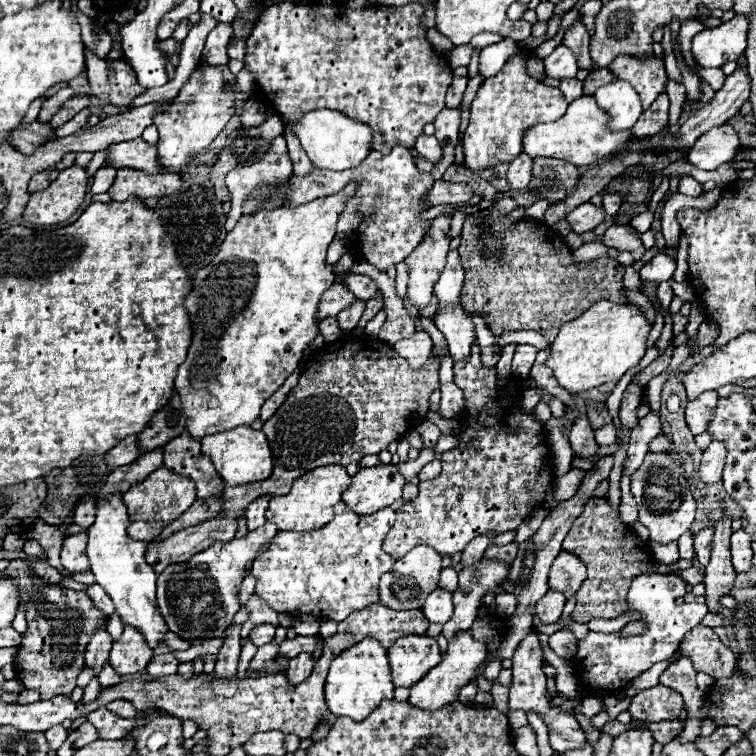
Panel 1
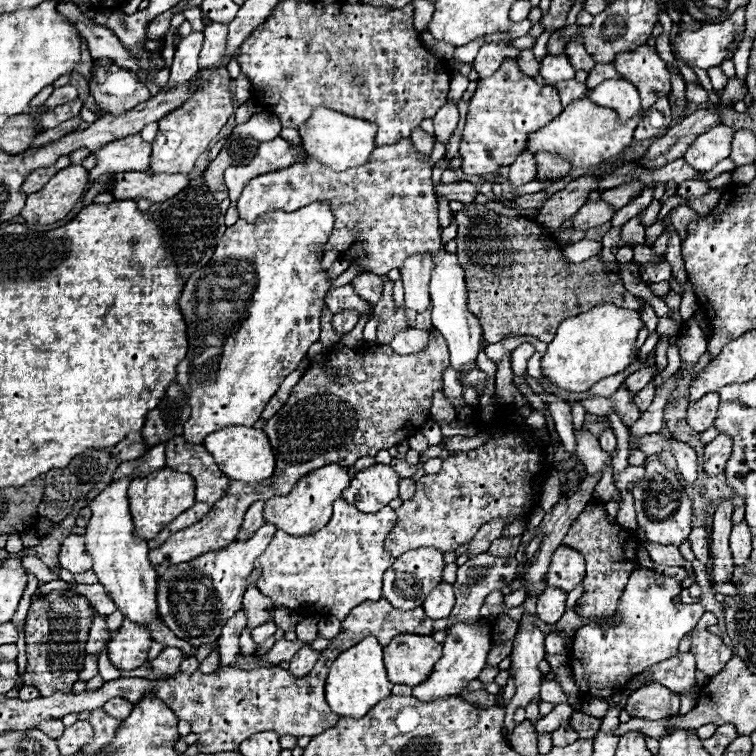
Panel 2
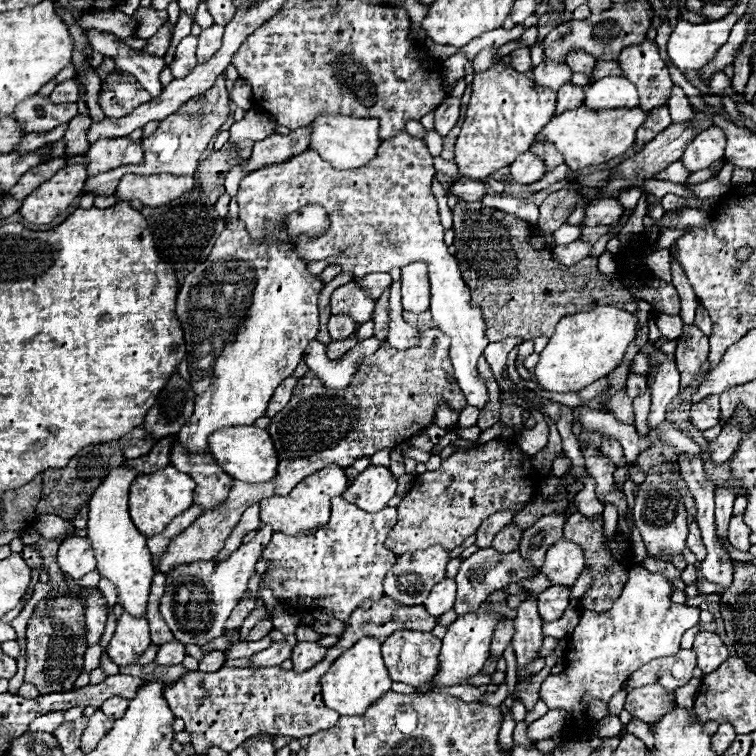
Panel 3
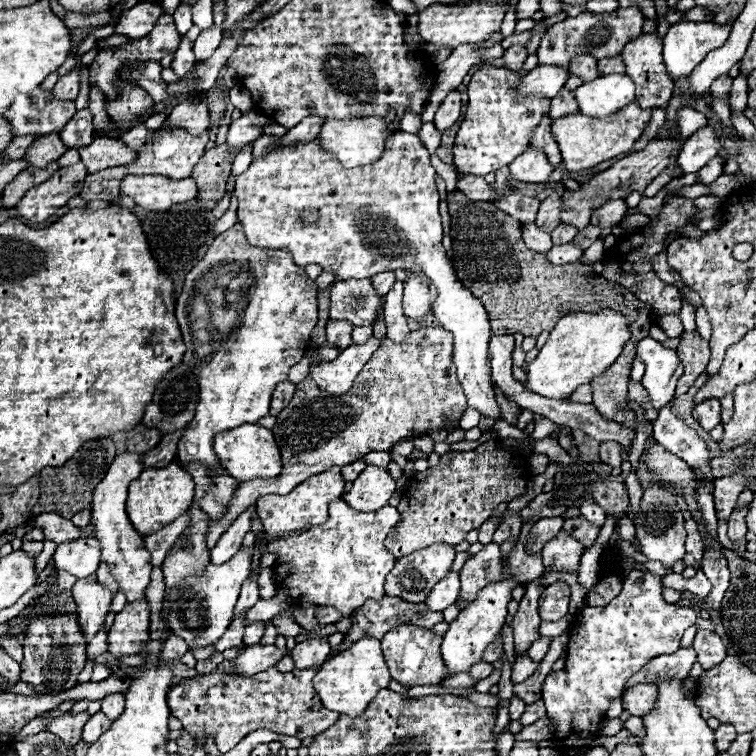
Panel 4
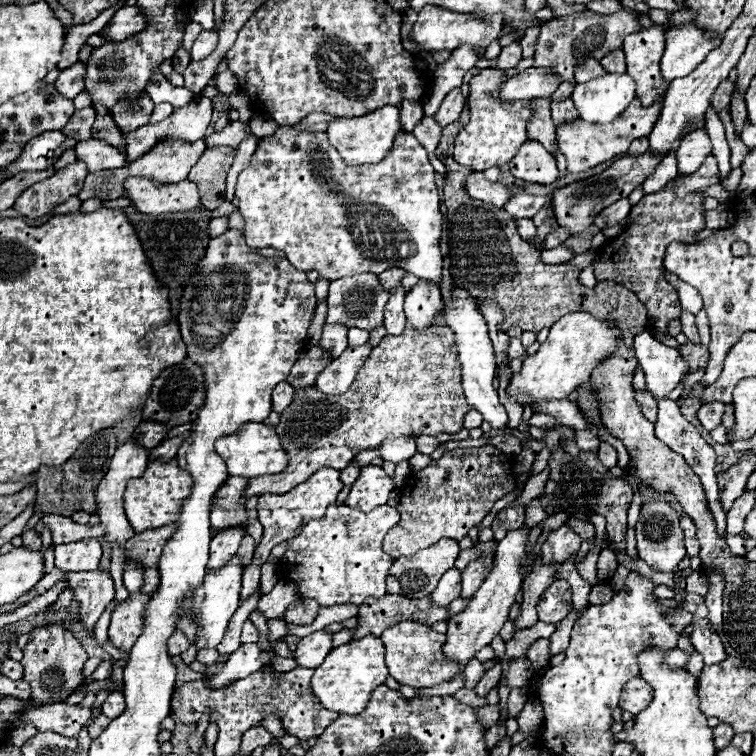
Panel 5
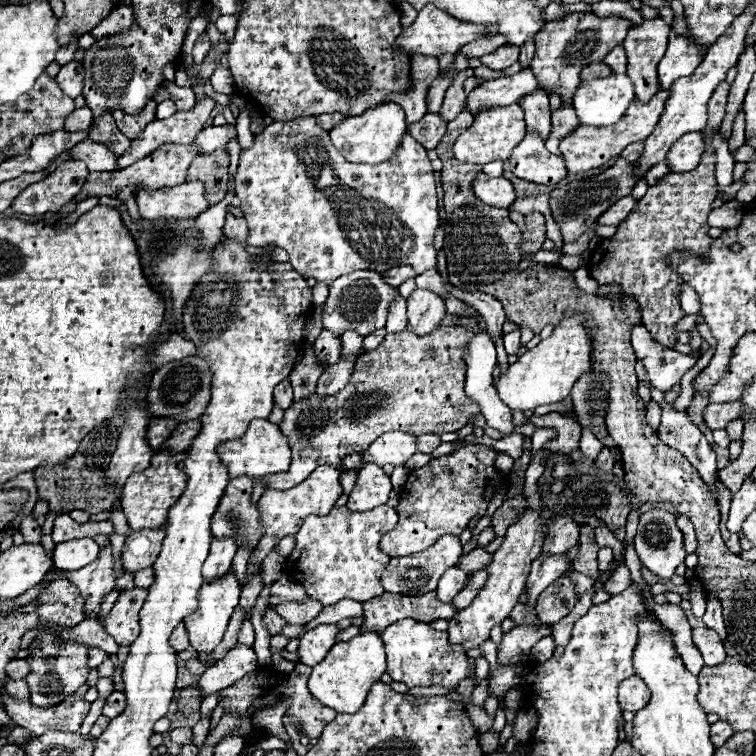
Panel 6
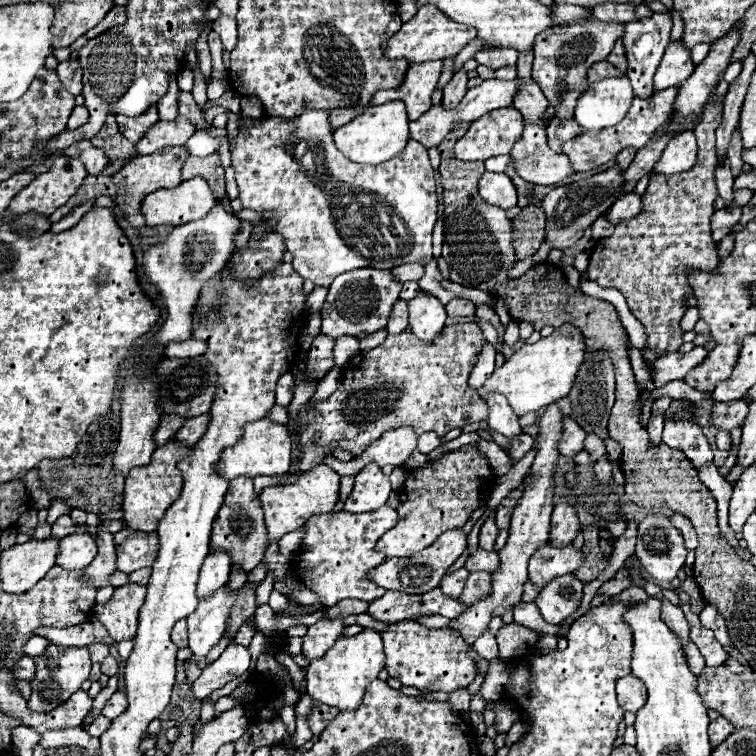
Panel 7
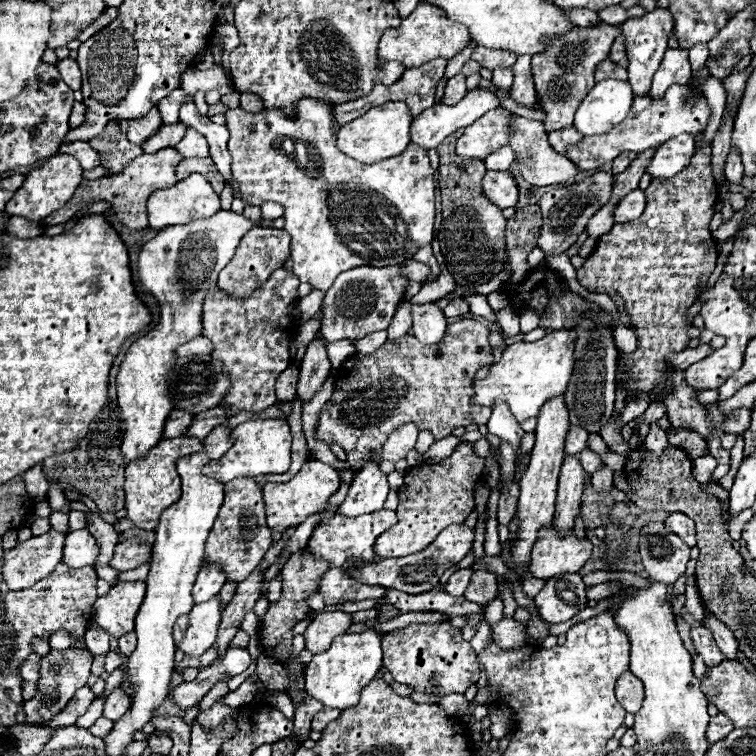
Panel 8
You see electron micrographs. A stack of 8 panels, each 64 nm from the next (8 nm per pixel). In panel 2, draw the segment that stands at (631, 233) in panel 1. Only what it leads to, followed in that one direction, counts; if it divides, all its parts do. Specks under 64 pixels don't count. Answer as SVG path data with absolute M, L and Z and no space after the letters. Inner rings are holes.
M612 226L612 228L604 234L604 238L602 238L602 246L604 246L604 250L612 250L614 246L616 246L616 248L628 246L628 244L622 240L620 232L622 232L622 228L620 228L620 226ZM634 244L632 248L634 248L634 262L636 264L648 264L648 262L654 262L656 260L656 256L652 254L652 250L648 246Z

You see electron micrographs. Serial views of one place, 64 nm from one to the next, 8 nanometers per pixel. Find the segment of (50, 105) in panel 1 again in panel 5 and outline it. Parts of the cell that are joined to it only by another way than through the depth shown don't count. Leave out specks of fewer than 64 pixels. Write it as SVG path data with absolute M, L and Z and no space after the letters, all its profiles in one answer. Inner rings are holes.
M82 62L66 68L60 72L54 88L64 96L64 98L70 98L74 100L82 90L84 90L84 72L86 72L86 66Z

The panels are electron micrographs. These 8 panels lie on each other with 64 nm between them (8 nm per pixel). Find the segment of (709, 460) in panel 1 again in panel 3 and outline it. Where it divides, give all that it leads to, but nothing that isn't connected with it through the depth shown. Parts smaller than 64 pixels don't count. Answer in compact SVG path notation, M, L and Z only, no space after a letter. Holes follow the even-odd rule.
M730 426L722 428L720 436L708 444L708 460L712 464L716 464L716 466L720 466L726 460L730 460L734 450L738 448L740 438L742 438L742 430L740 428L736 428L736 426L734 428L730 428Z

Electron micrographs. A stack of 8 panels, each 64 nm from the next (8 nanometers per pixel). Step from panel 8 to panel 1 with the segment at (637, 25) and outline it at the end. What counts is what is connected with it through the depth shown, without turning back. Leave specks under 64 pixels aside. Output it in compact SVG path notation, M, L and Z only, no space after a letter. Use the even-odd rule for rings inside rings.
M618 56L612 64L608 64L608 68L618 80L626 80L636 88L644 108L650 106L662 90L666 90L668 76L662 60L658 58L640 60L634 56Z

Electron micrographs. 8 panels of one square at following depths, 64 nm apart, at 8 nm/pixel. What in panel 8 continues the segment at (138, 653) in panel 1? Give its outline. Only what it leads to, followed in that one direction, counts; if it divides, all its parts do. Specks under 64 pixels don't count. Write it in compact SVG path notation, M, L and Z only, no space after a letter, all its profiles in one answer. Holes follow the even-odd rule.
M120 582L94 604L94 620L110 636L120 638L134 630L134 618L142 598L146 596L144 582Z

